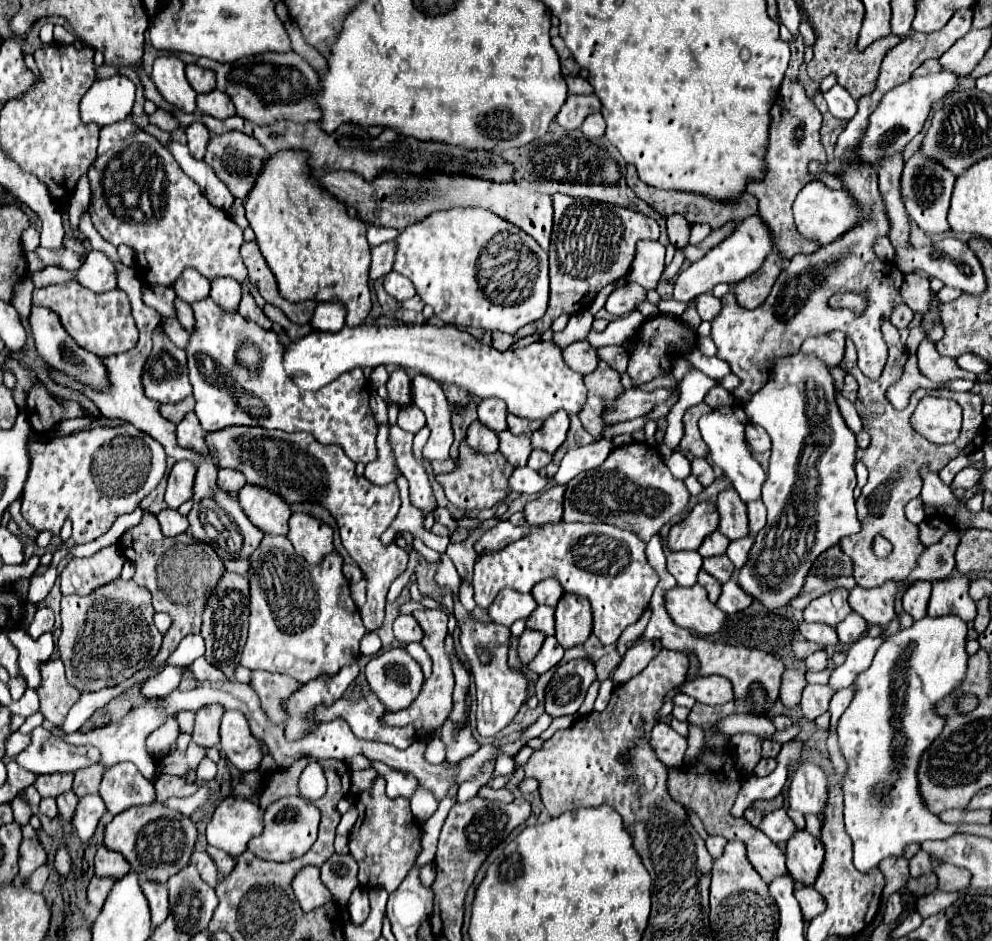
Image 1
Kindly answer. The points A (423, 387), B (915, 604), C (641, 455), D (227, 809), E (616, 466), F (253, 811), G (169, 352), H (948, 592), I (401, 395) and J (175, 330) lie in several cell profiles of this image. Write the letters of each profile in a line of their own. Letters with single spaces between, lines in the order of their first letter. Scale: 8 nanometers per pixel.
A
B
C E
D F
G
H
I
J

